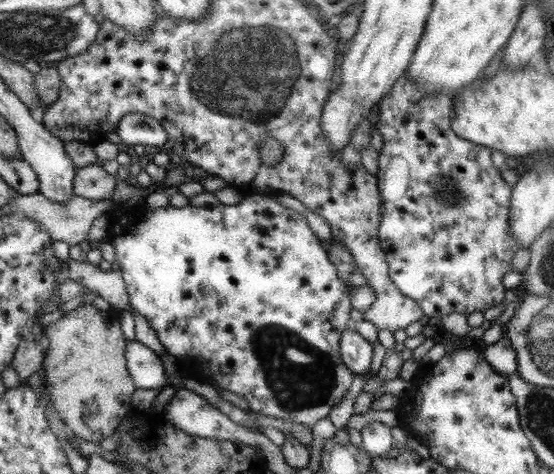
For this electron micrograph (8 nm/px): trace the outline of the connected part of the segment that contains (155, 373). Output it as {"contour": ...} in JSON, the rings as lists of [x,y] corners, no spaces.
{"contour":[[[136,340],[127,341],[124,347],[126,368],[134,380],[136,389],[159,389],[162,390],[168,376],[160,356],[146,345]]]}

